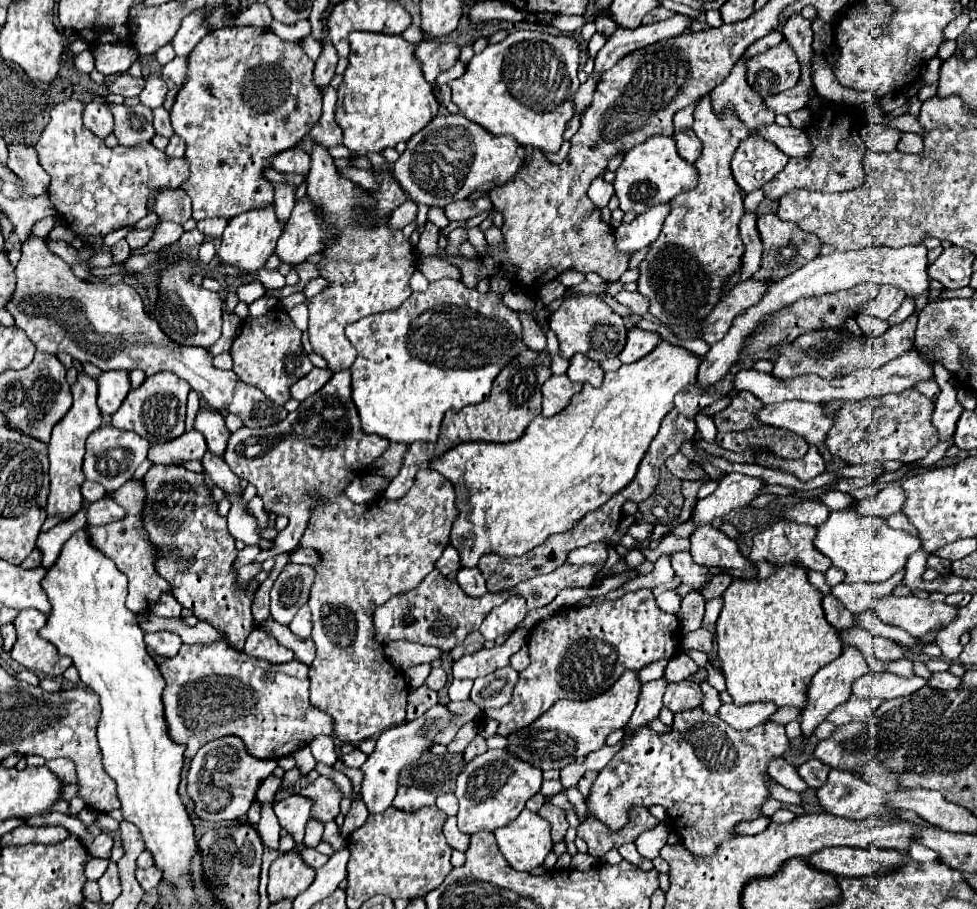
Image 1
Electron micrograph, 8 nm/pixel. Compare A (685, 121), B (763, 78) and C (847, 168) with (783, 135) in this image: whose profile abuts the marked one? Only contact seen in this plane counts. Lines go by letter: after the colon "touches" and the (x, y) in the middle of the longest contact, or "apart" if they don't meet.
A: apart
B: apart
C: touches (809, 143)

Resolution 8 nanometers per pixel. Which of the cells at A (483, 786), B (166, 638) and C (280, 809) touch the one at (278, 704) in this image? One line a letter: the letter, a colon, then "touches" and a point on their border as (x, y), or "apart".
A: apart
B: touches (175, 654)
C: apart

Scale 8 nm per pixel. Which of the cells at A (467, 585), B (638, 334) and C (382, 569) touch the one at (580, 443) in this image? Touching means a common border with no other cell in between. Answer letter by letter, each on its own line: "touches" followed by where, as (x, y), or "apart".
A: touches (469, 566)
B: touches (644, 355)
C: touches (455, 498)

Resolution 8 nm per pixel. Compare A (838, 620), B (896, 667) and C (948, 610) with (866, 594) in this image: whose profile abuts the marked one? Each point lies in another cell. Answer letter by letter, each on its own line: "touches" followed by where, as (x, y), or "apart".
A: touches (842, 604)
B: apart
C: touches (879, 598)

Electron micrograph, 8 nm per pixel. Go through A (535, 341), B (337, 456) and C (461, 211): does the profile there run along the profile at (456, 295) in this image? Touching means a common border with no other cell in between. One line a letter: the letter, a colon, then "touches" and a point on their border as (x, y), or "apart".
A: touches (521, 331)
B: touches (358, 412)
C: apart

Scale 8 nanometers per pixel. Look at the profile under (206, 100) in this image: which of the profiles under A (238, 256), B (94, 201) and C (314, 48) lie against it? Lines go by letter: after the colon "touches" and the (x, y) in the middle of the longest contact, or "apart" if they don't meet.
A: touches (251, 208)
B: touches (189, 170)
C: touches (306, 54)

